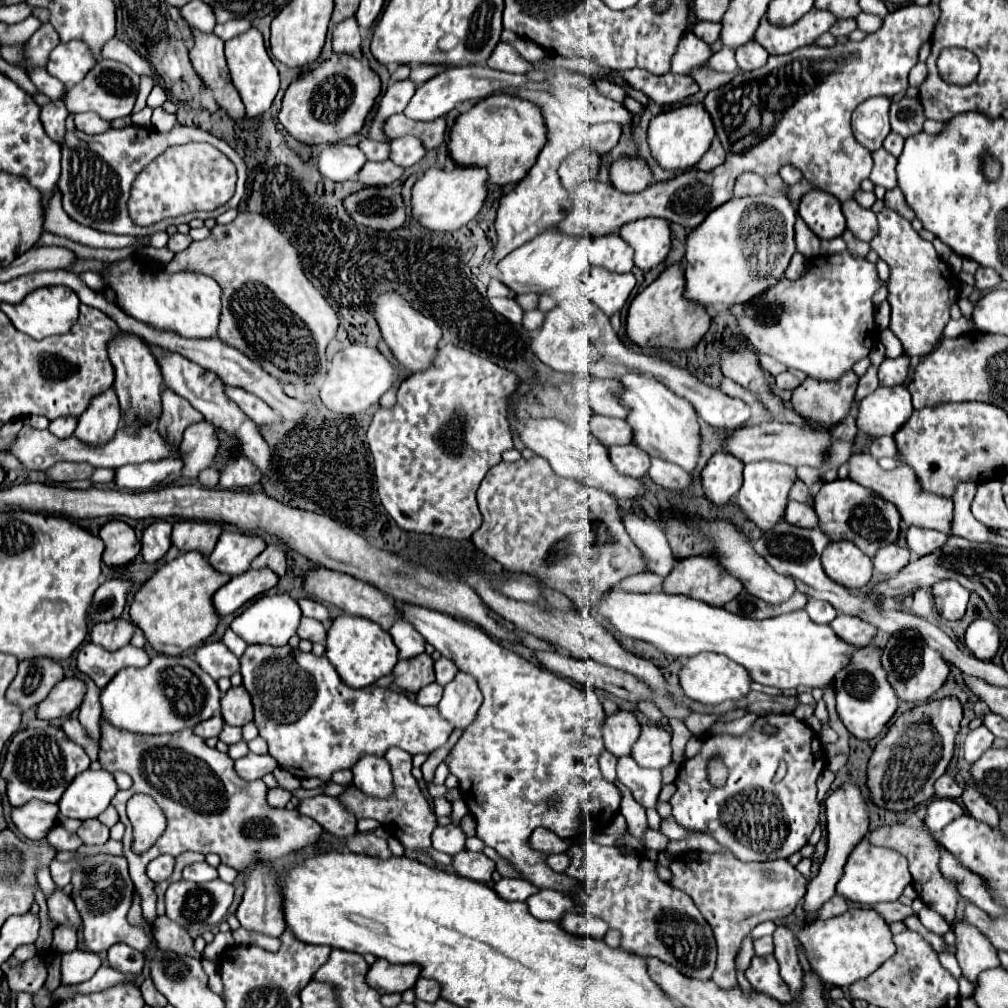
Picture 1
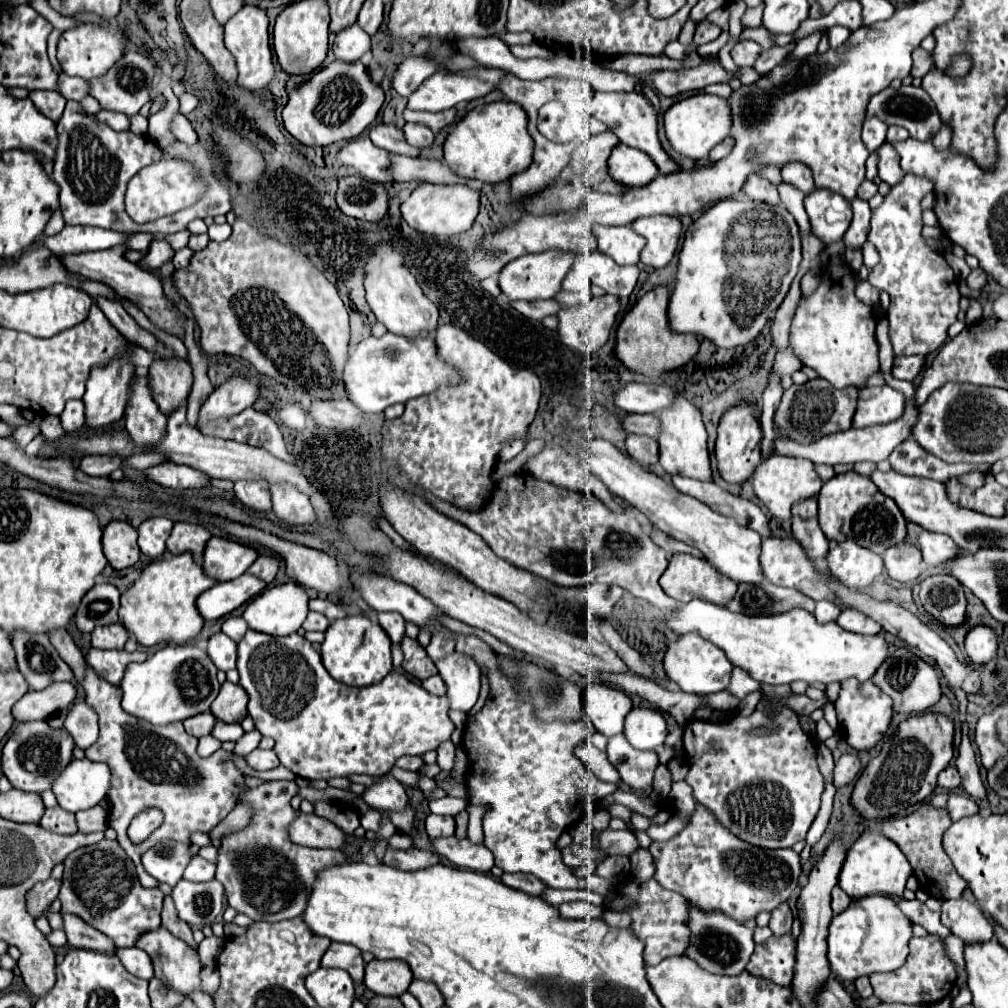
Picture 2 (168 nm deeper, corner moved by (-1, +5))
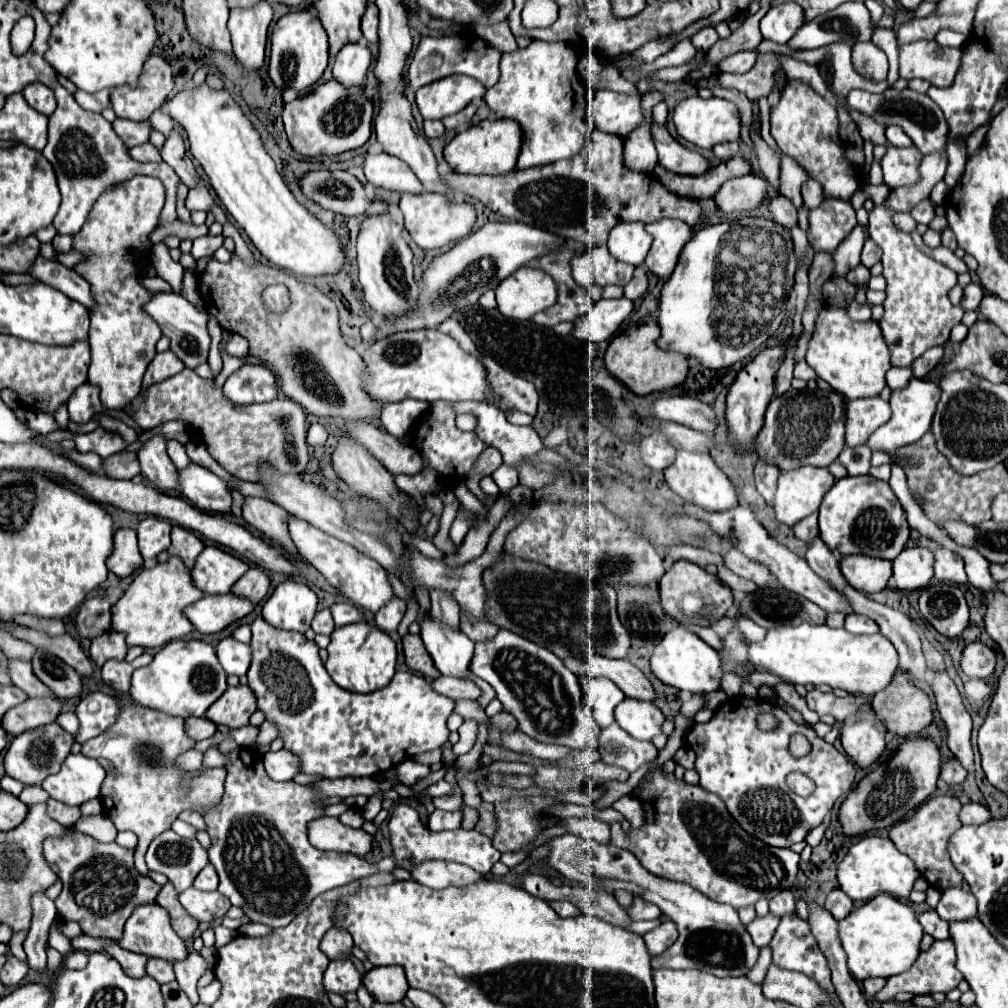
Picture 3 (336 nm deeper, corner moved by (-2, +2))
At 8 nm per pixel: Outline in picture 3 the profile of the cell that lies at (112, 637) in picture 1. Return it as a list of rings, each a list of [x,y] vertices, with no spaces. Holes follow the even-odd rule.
[[[108,630],[100,636],[96,636],[90,644],[90,658],[94,660],[94,664],[102,666],[106,660],[116,658],[116,660],[124,660],[128,650],[126,644],[126,636],[122,632],[116,630]]]

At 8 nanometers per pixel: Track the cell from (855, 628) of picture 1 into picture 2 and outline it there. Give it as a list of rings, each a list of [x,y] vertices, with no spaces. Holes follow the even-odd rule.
[[[843,609],[843,613],[839,615],[837,623],[851,631],[851,633],[863,633],[863,635],[877,635],[881,631],[881,625],[873,619],[869,619],[867,615],[855,611],[855,609]]]

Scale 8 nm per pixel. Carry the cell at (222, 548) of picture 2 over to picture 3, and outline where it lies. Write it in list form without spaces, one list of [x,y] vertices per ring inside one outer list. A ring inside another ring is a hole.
[[[206,546],[192,568],[194,584],[204,594],[226,594],[250,566],[218,546]]]

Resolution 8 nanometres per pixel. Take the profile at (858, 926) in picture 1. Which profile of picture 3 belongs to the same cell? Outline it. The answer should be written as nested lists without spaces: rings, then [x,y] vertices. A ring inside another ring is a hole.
[[[880,894],[860,908],[854,908],[844,920],[840,920],[838,936],[848,956],[848,970],[856,980],[870,976],[894,976],[906,972],[920,954],[922,926],[916,920],[912,908],[890,894]]]

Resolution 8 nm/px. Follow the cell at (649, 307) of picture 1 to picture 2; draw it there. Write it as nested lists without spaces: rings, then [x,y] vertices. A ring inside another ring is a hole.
[[[655,287],[653,291],[645,293],[617,327],[615,357],[627,369],[641,373],[645,377],[661,377],[663,373],[687,365],[699,349],[699,339],[695,335],[679,335],[669,329],[667,323],[669,295],[671,293],[667,287]]]

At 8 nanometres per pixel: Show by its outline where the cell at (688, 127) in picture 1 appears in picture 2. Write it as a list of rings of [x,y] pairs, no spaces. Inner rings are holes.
[[[697,93],[683,101],[677,101],[669,107],[669,111],[663,115],[665,119],[665,133],[671,143],[671,147],[691,159],[703,159],[709,155],[709,151],[721,143],[729,131],[731,131],[731,107],[727,105],[727,99],[721,99],[717,95]]]

